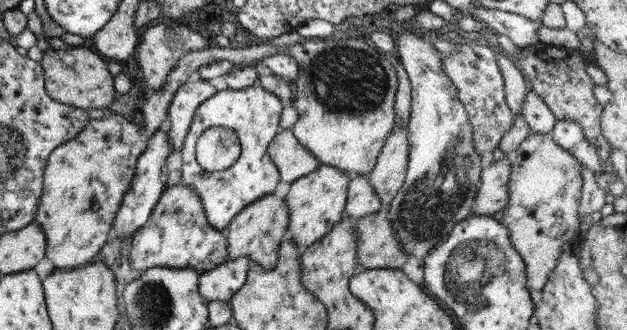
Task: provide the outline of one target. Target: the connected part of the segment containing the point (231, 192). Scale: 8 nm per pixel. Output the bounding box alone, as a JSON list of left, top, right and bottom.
[175,84,283,231]

